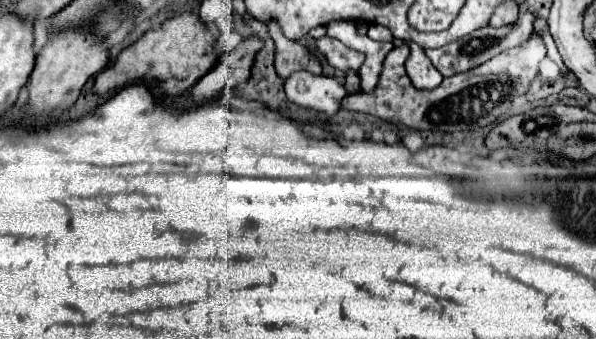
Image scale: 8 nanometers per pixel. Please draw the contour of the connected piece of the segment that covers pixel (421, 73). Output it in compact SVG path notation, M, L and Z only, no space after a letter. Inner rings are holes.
M408 43L408 47L412 49L410 59L406 61L406 73L412 81L412 85L416 89L434 89L442 83L442 75L438 73L438 69L432 65L432 61L428 57L424 57L422 47L418 47L416 43Z

